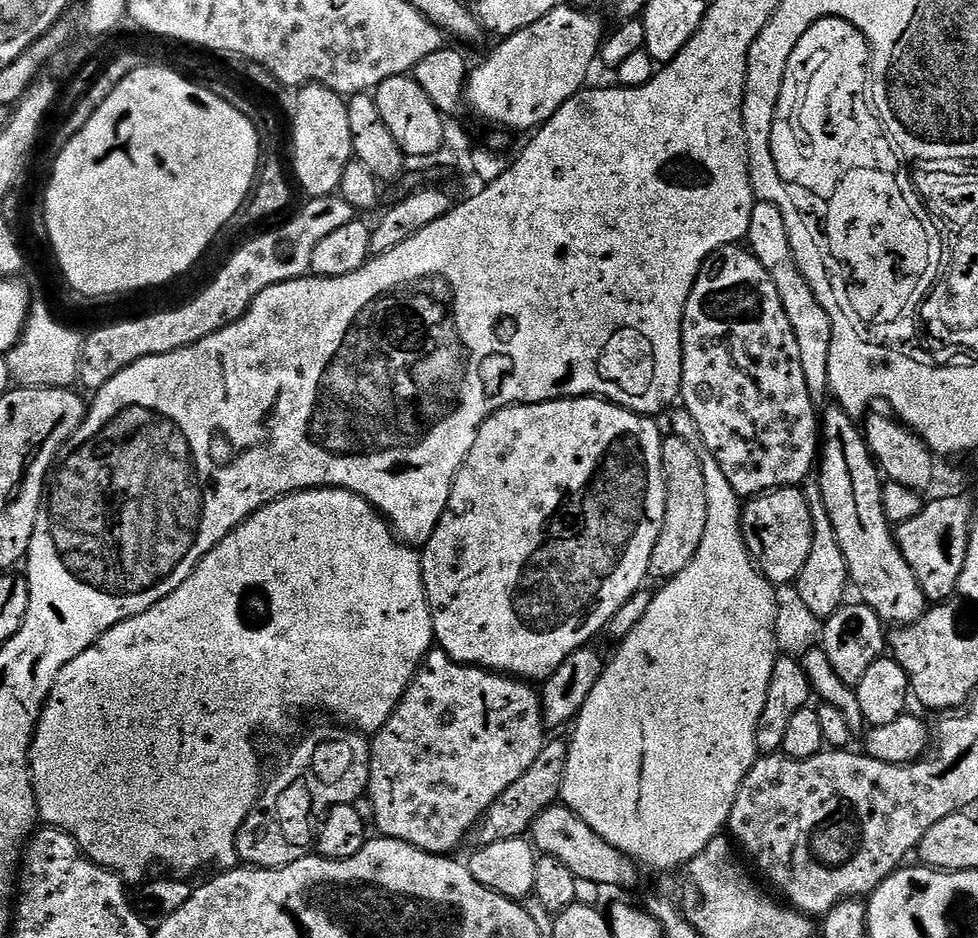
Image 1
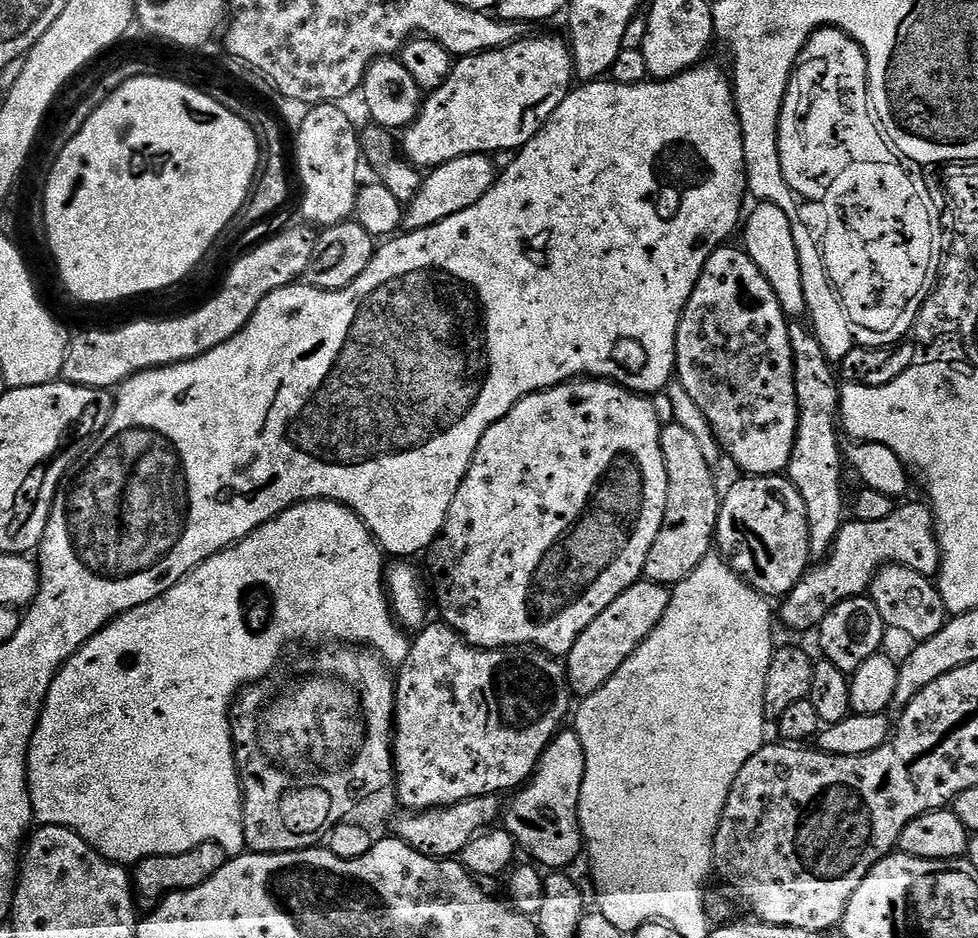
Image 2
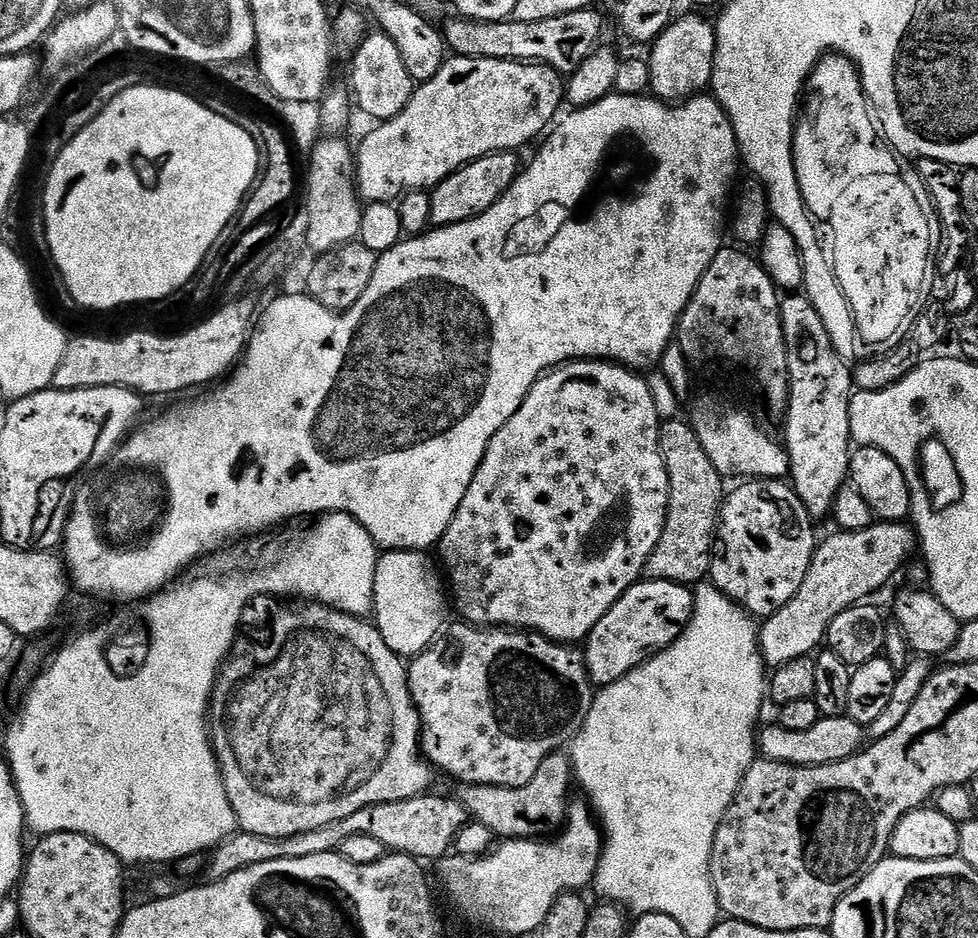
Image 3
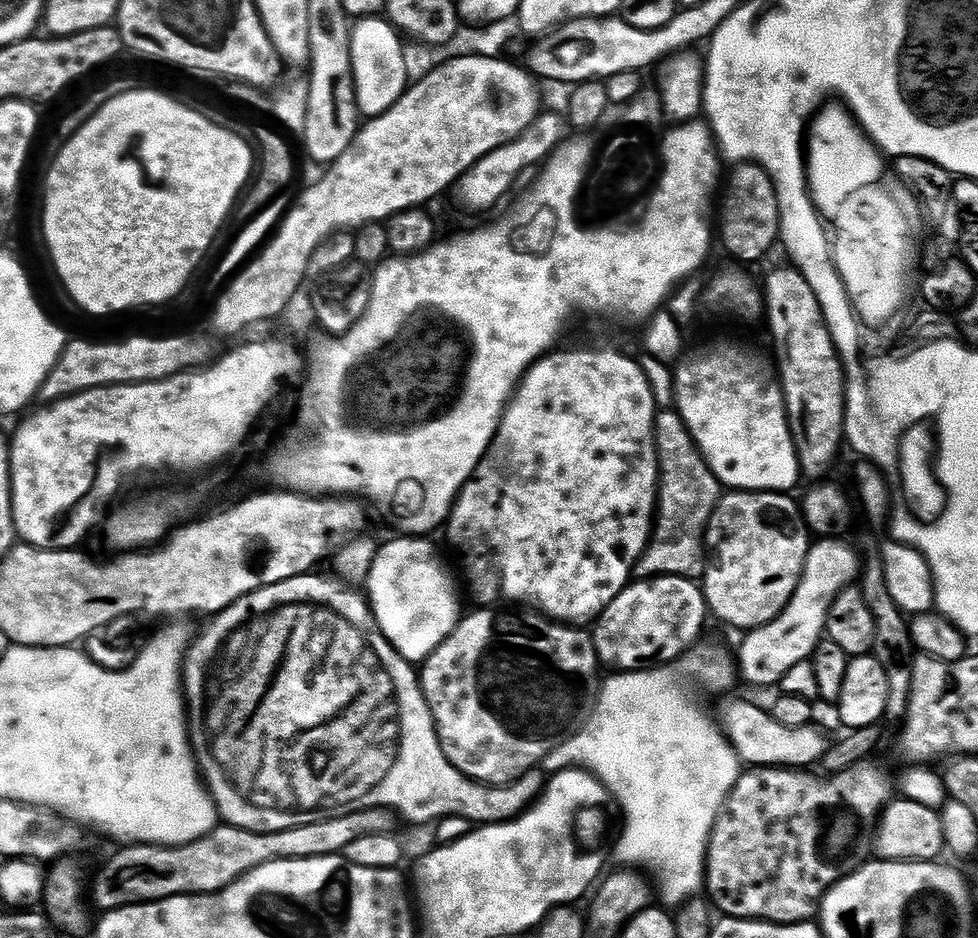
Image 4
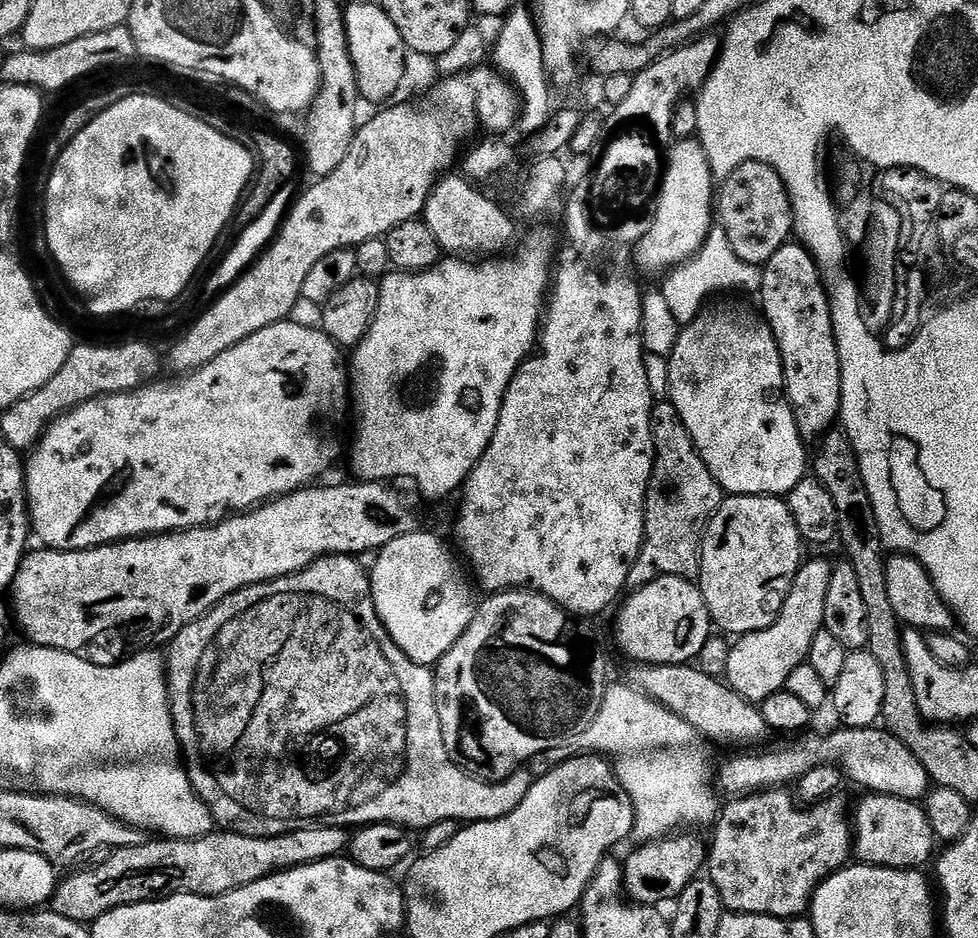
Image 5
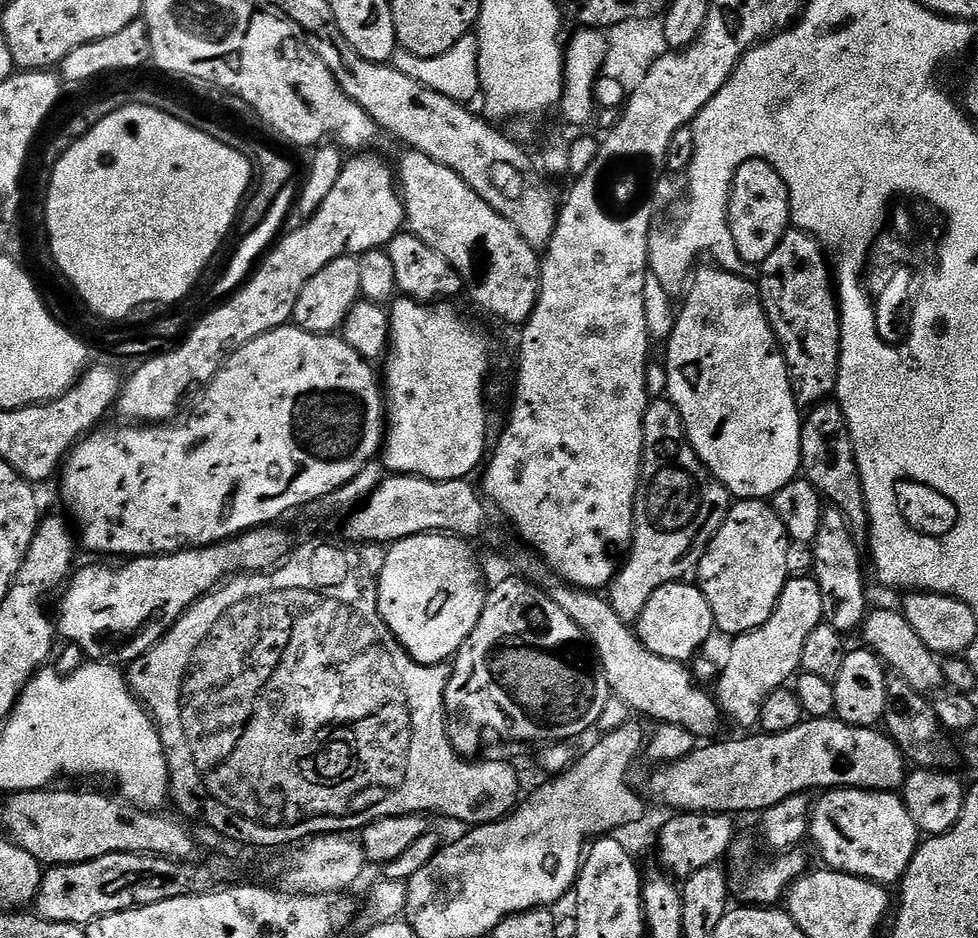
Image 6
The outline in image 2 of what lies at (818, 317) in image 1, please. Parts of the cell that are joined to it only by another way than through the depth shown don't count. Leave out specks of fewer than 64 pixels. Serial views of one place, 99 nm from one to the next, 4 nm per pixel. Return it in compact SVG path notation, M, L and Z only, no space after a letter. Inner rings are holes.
M761 201L744 222L744 249L760 272L770 282L782 306L784 315L789 318L800 318L807 313L805 294L802 291L801 266L798 264L797 243L794 242L792 220L780 206Z

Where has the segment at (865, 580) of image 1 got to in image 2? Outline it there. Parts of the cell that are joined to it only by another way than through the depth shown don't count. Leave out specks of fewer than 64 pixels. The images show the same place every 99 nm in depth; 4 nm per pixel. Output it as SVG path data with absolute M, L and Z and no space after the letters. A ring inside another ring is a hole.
M888 563L880 569L872 580L870 595L885 625L891 631L893 628L896 632L905 632L912 642L928 640L945 626L946 609L939 587L929 577L899 563Z

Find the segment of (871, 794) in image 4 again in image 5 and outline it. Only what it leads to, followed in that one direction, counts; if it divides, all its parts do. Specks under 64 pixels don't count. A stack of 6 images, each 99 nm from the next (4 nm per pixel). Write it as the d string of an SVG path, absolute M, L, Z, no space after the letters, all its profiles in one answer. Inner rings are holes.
M779 787L729 799L715 821L716 833L710 840L706 865L707 879L718 886L725 909L732 914L777 916L783 920L803 917L809 911L816 887L854 856L854 824L842 797L837 794L821 804L801 806L791 791Z

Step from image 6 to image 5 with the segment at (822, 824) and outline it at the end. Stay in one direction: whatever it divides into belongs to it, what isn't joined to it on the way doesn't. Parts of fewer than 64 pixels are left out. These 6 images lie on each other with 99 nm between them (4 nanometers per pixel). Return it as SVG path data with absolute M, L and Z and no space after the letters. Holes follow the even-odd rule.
M875 794L864 797L854 808L855 859L862 864L875 864L877 868L923 869L923 864L933 859L932 847L938 844L927 811L919 803L898 797Z

